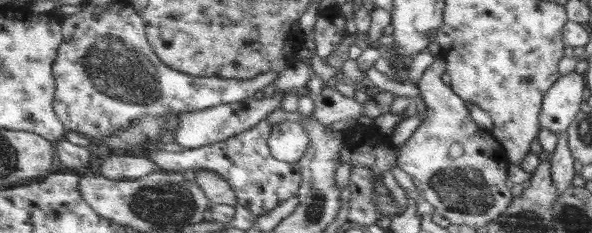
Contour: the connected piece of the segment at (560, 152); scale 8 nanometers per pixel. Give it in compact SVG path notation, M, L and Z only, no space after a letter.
M562 132L558 134L558 144L556 144L556 150L552 154L548 154L548 160L550 164L550 176L552 176L552 182L556 184L556 188L560 190L560 194L570 188L570 180L574 178L574 168L572 168L572 152L568 148L568 134Z

